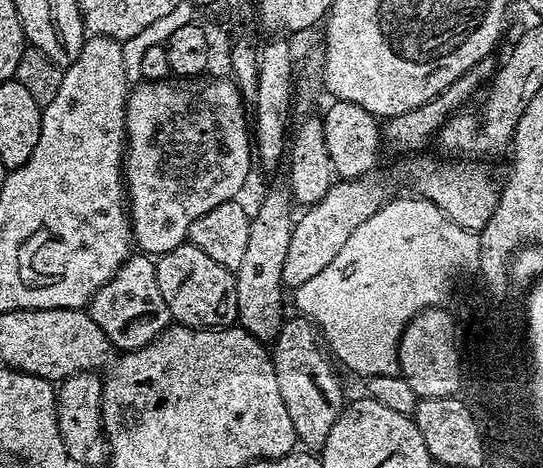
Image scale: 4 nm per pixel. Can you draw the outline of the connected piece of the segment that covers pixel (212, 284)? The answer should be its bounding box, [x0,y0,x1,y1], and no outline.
[155,242,238,328]

